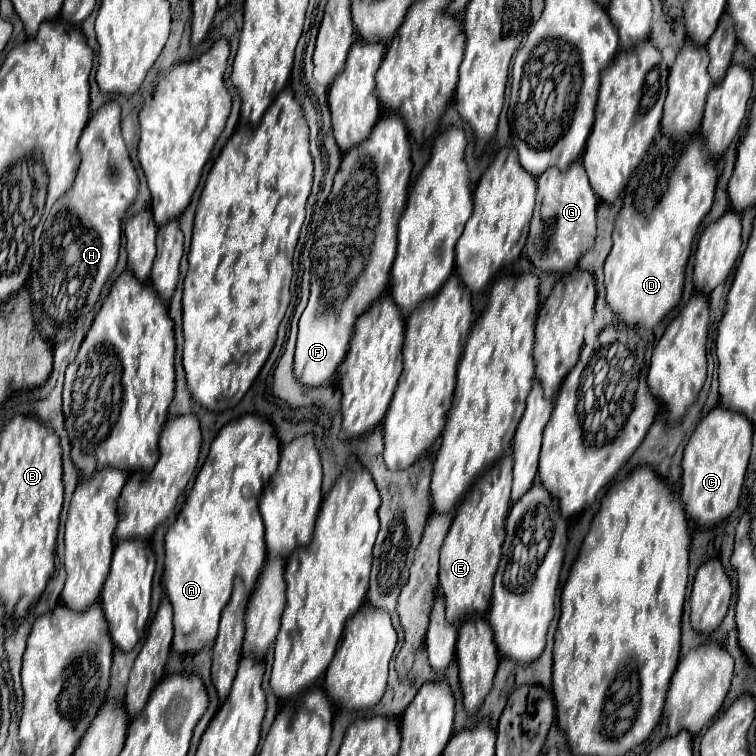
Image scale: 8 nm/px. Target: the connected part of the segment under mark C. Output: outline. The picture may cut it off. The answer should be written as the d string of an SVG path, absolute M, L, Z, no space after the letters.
M722 406L710 410L692 432L682 458L682 502L698 526L718 524L736 510L752 450L752 432L748 418Z

